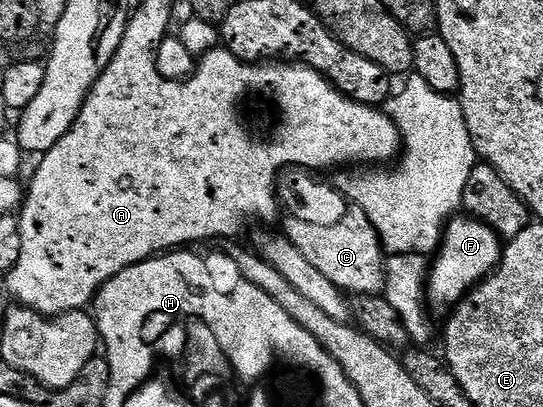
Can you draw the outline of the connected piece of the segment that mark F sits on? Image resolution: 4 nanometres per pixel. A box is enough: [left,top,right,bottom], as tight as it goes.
[430,216,502,304]

